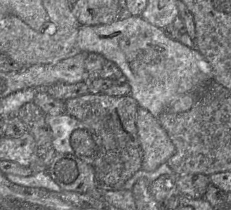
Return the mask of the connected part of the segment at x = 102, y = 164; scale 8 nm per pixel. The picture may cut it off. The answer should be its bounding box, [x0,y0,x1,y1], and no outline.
[65,94,143,192]

